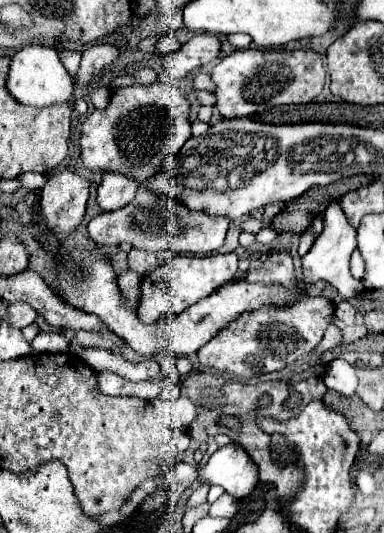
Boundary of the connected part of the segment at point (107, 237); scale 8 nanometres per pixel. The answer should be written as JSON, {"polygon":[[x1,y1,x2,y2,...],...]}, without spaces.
{"polygon":[[138,191,130,205,96,215,88,223,88,233,98,245,120,245,130,243,132,247,146,251,178,251,178,253,212,253,220,249,228,231,226,219,208,219,206,215,190,215,176,203,176,199,158,197,146,191]]}

